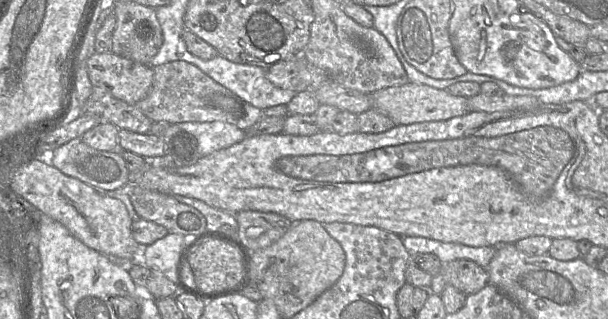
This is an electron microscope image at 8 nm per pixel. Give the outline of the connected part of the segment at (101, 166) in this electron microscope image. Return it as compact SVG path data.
M75 138L51 152L51 165L65 175L79 179L96 189L112 191L121 189L128 182L130 171L121 156L120 149L101 151L88 146L81 138Z

